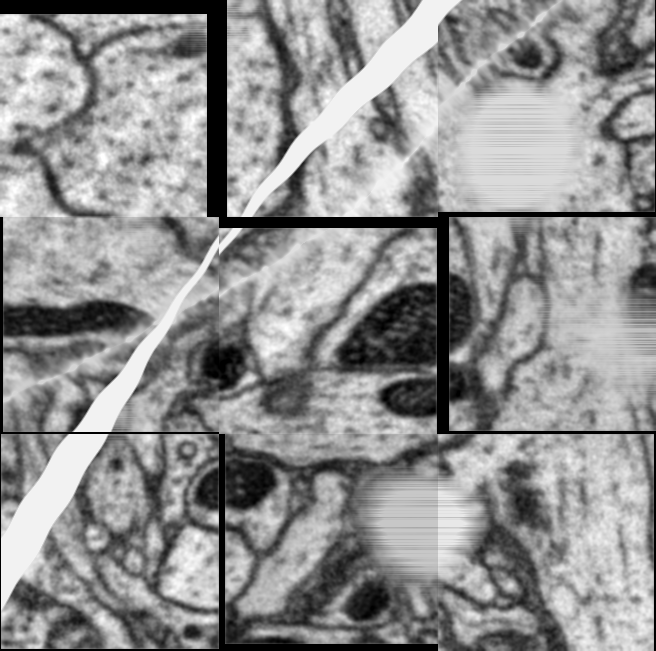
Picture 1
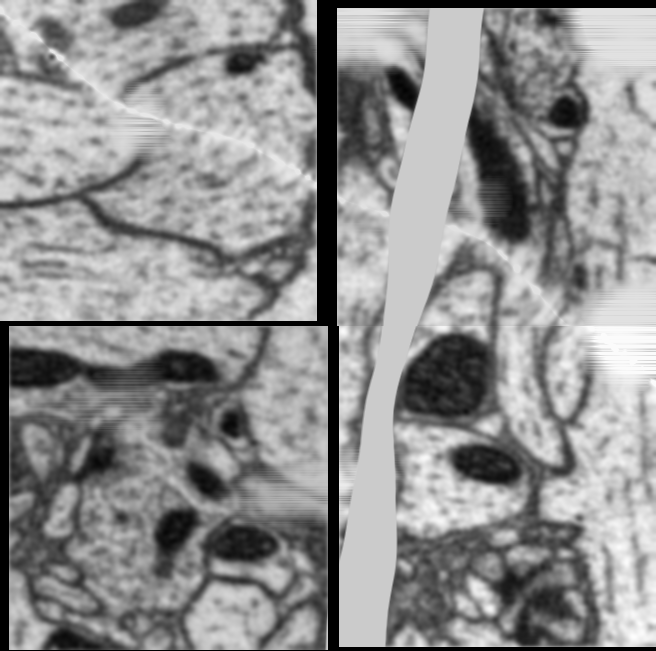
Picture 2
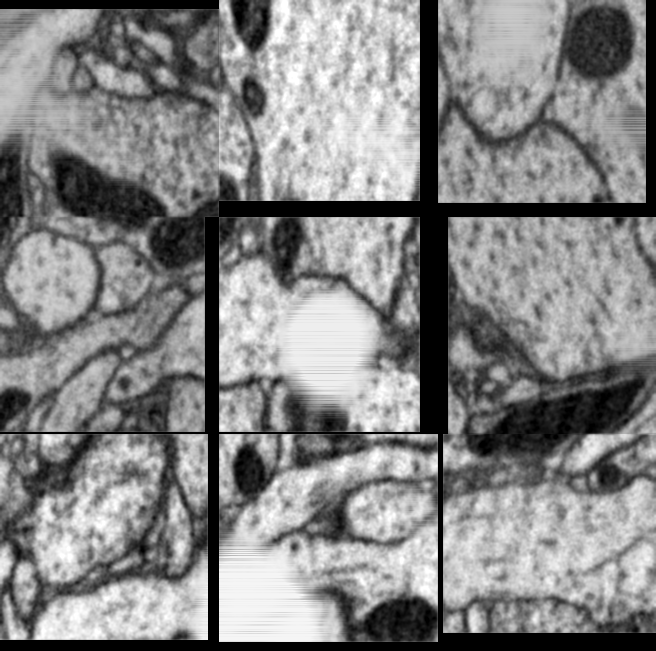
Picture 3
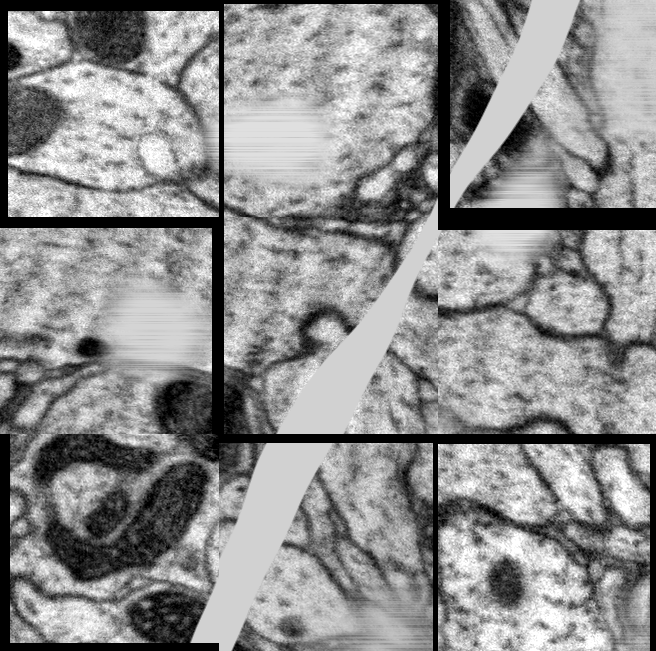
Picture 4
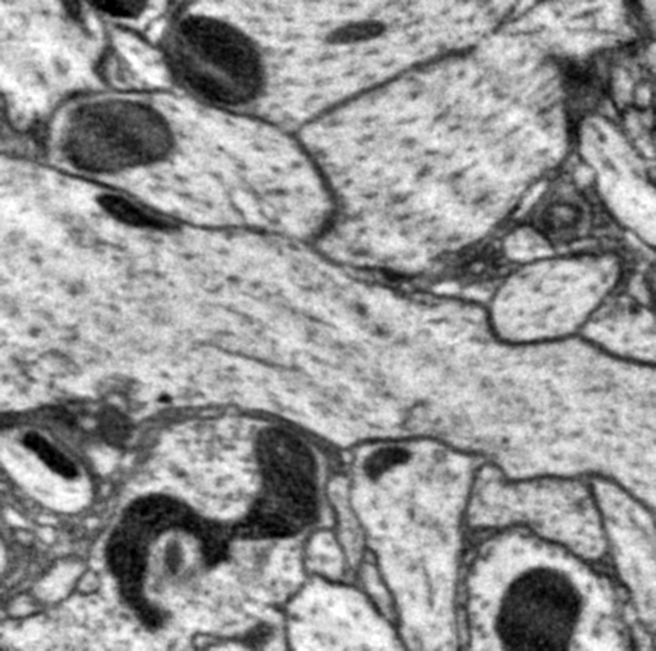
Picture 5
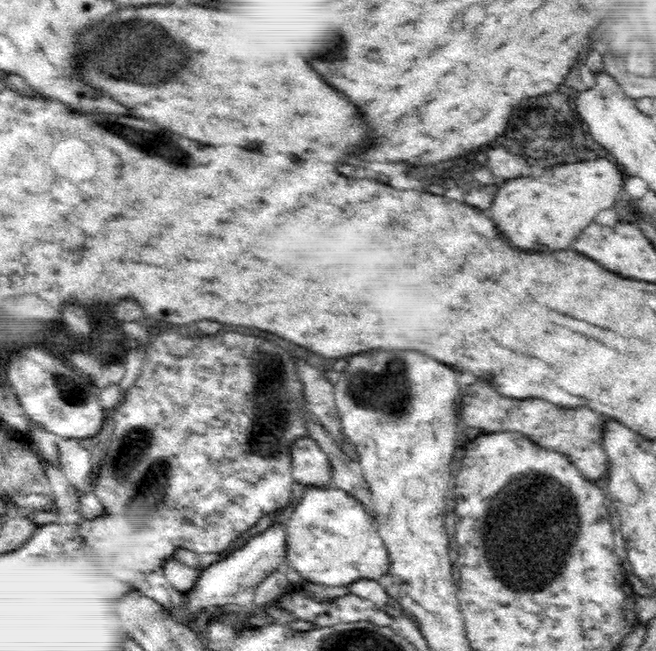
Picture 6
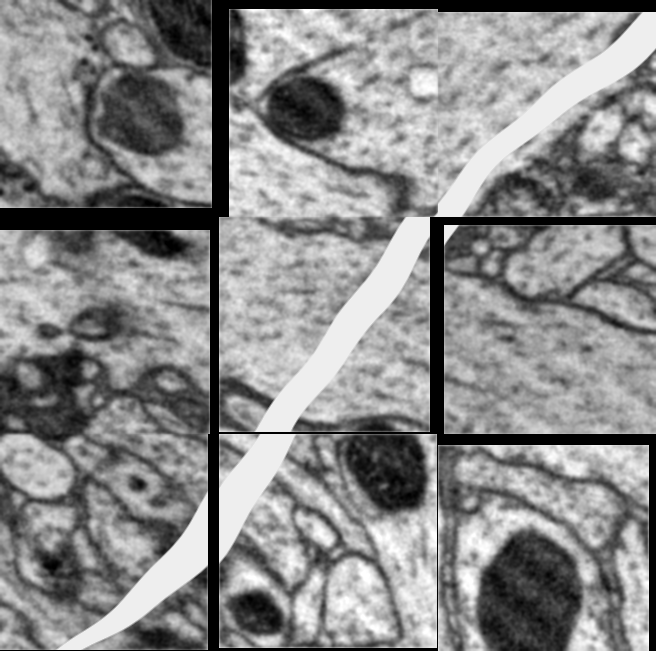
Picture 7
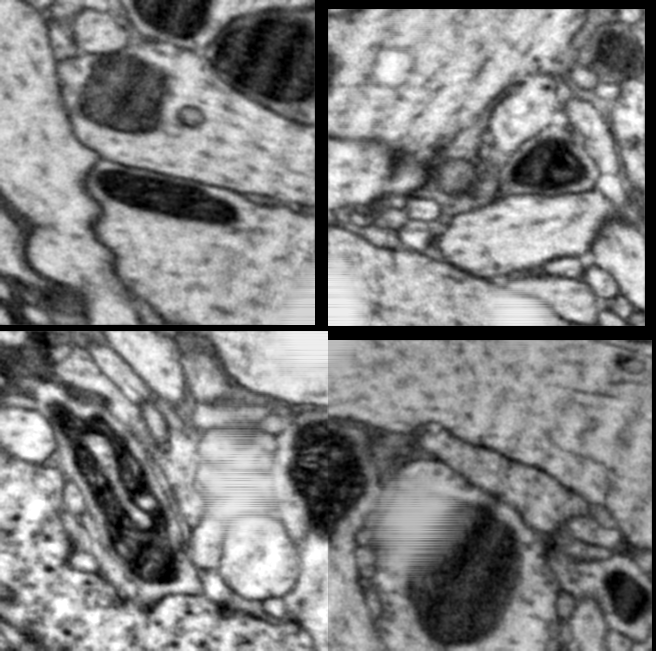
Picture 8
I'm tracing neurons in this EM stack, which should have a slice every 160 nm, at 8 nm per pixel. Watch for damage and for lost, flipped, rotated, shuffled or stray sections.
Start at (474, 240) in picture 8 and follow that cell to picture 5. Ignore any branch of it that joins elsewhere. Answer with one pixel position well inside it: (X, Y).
(541, 300)

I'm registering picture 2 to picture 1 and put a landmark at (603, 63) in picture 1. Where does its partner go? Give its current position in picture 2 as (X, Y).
(628, 97)

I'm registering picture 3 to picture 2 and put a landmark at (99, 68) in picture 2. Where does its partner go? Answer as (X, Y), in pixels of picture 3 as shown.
(581, 74)

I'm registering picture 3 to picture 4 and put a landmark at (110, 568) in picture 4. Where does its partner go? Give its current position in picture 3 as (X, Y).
(38, 171)

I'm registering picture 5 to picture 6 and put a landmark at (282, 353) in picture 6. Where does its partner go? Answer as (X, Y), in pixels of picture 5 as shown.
(311, 451)

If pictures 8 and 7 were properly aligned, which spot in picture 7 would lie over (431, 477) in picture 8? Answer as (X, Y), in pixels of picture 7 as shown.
(497, 509)

